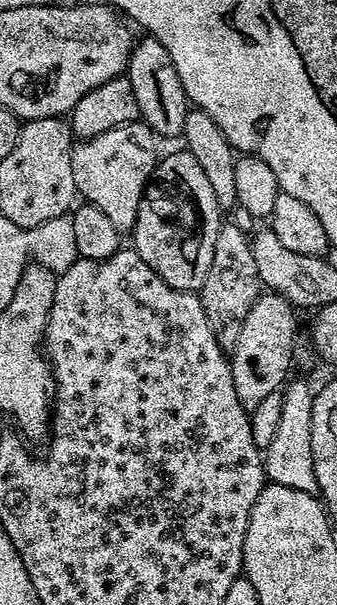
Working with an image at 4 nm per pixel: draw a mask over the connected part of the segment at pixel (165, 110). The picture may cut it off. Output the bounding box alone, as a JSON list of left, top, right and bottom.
[128,36,192,139]

